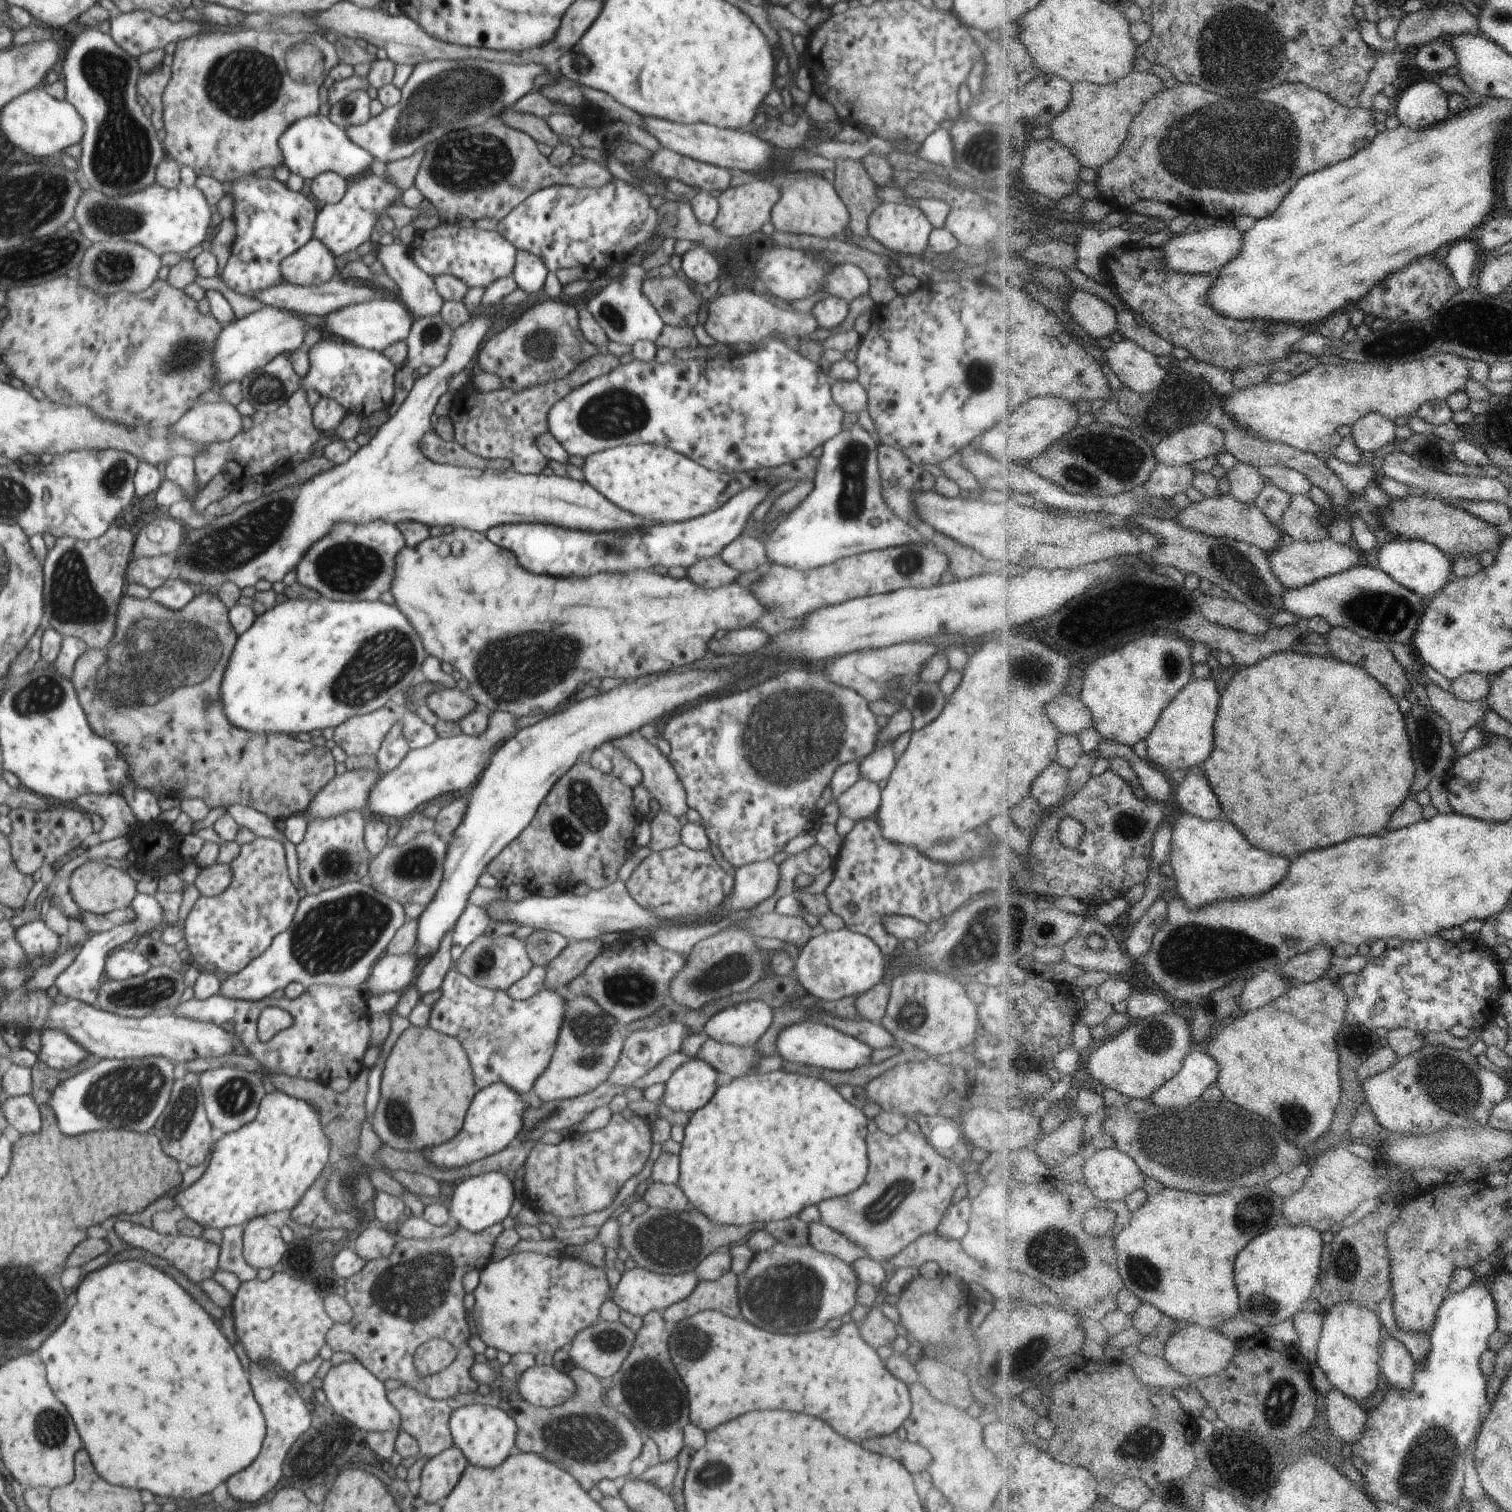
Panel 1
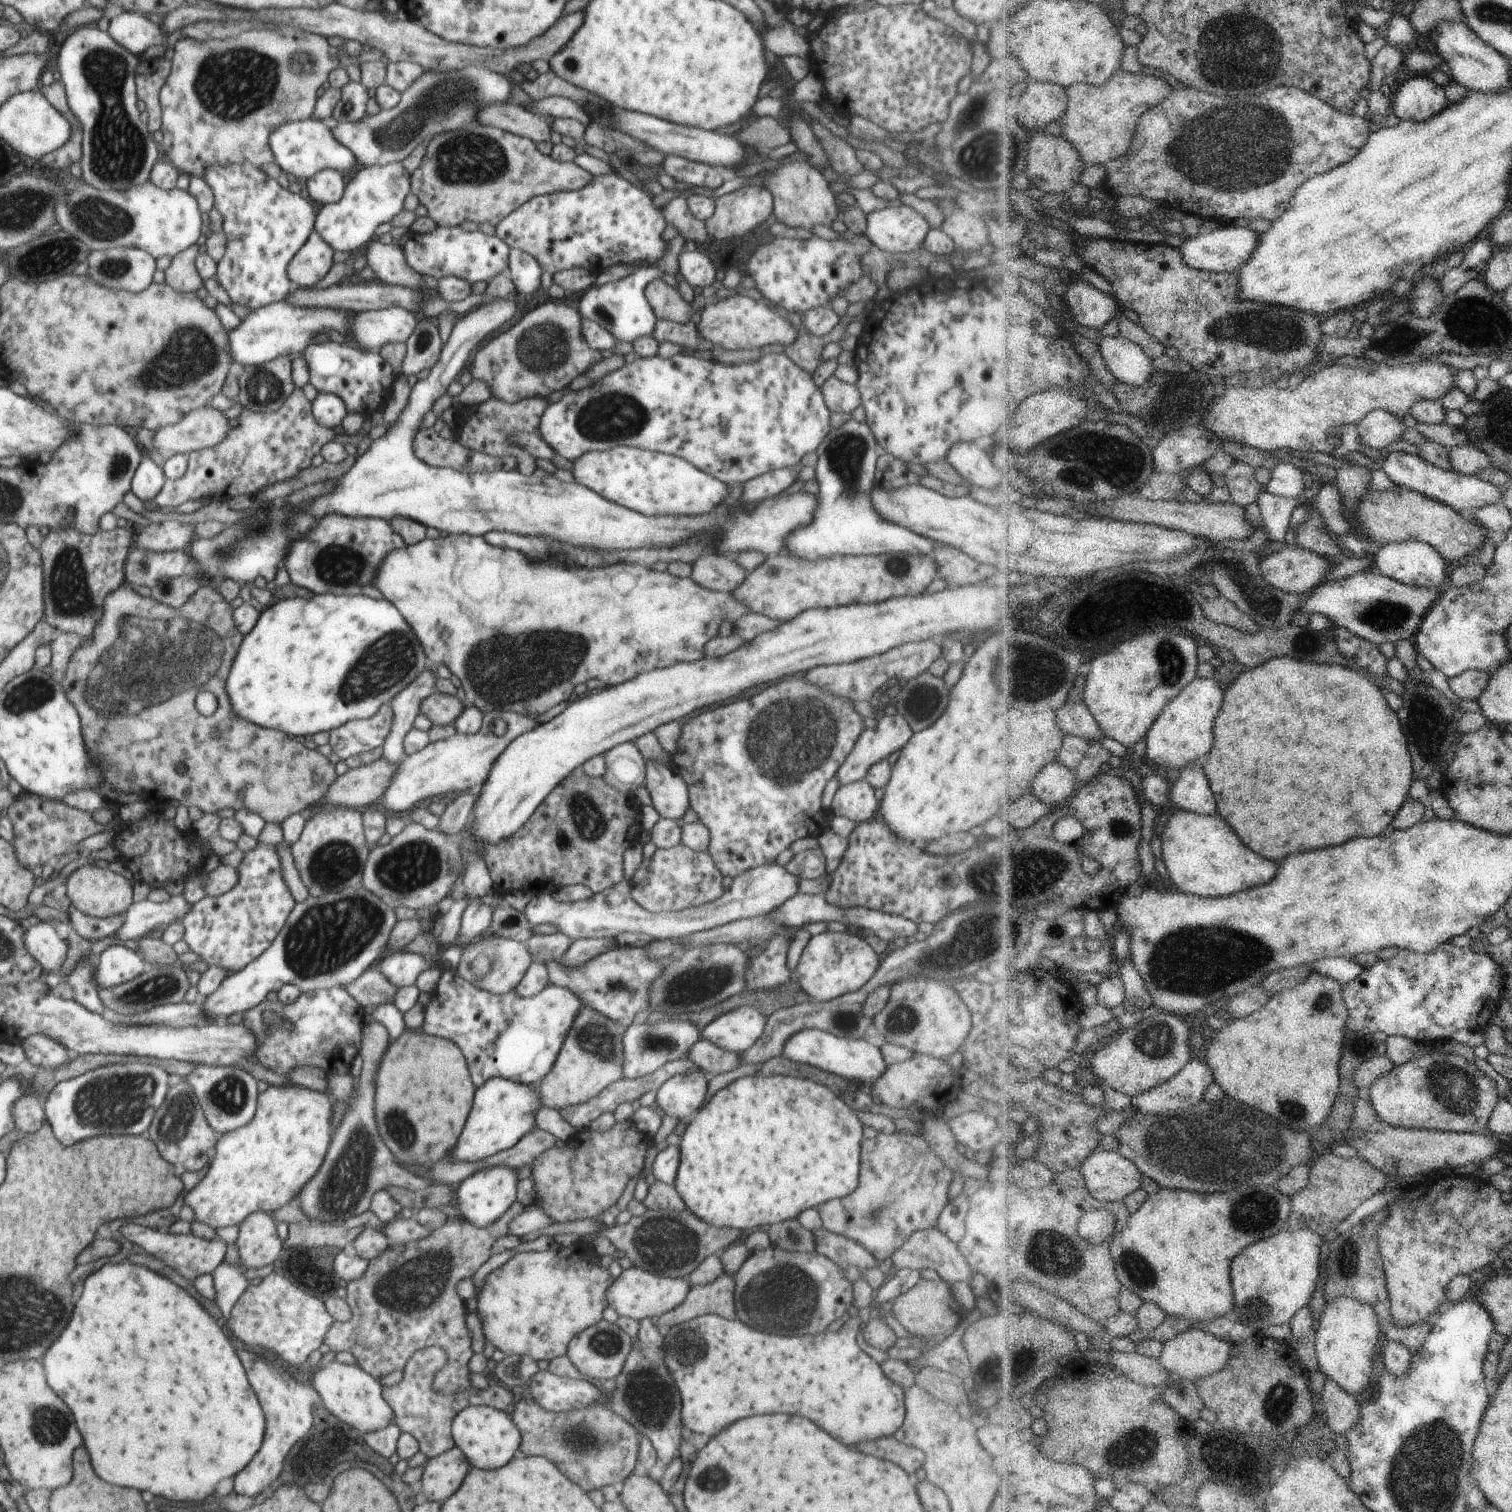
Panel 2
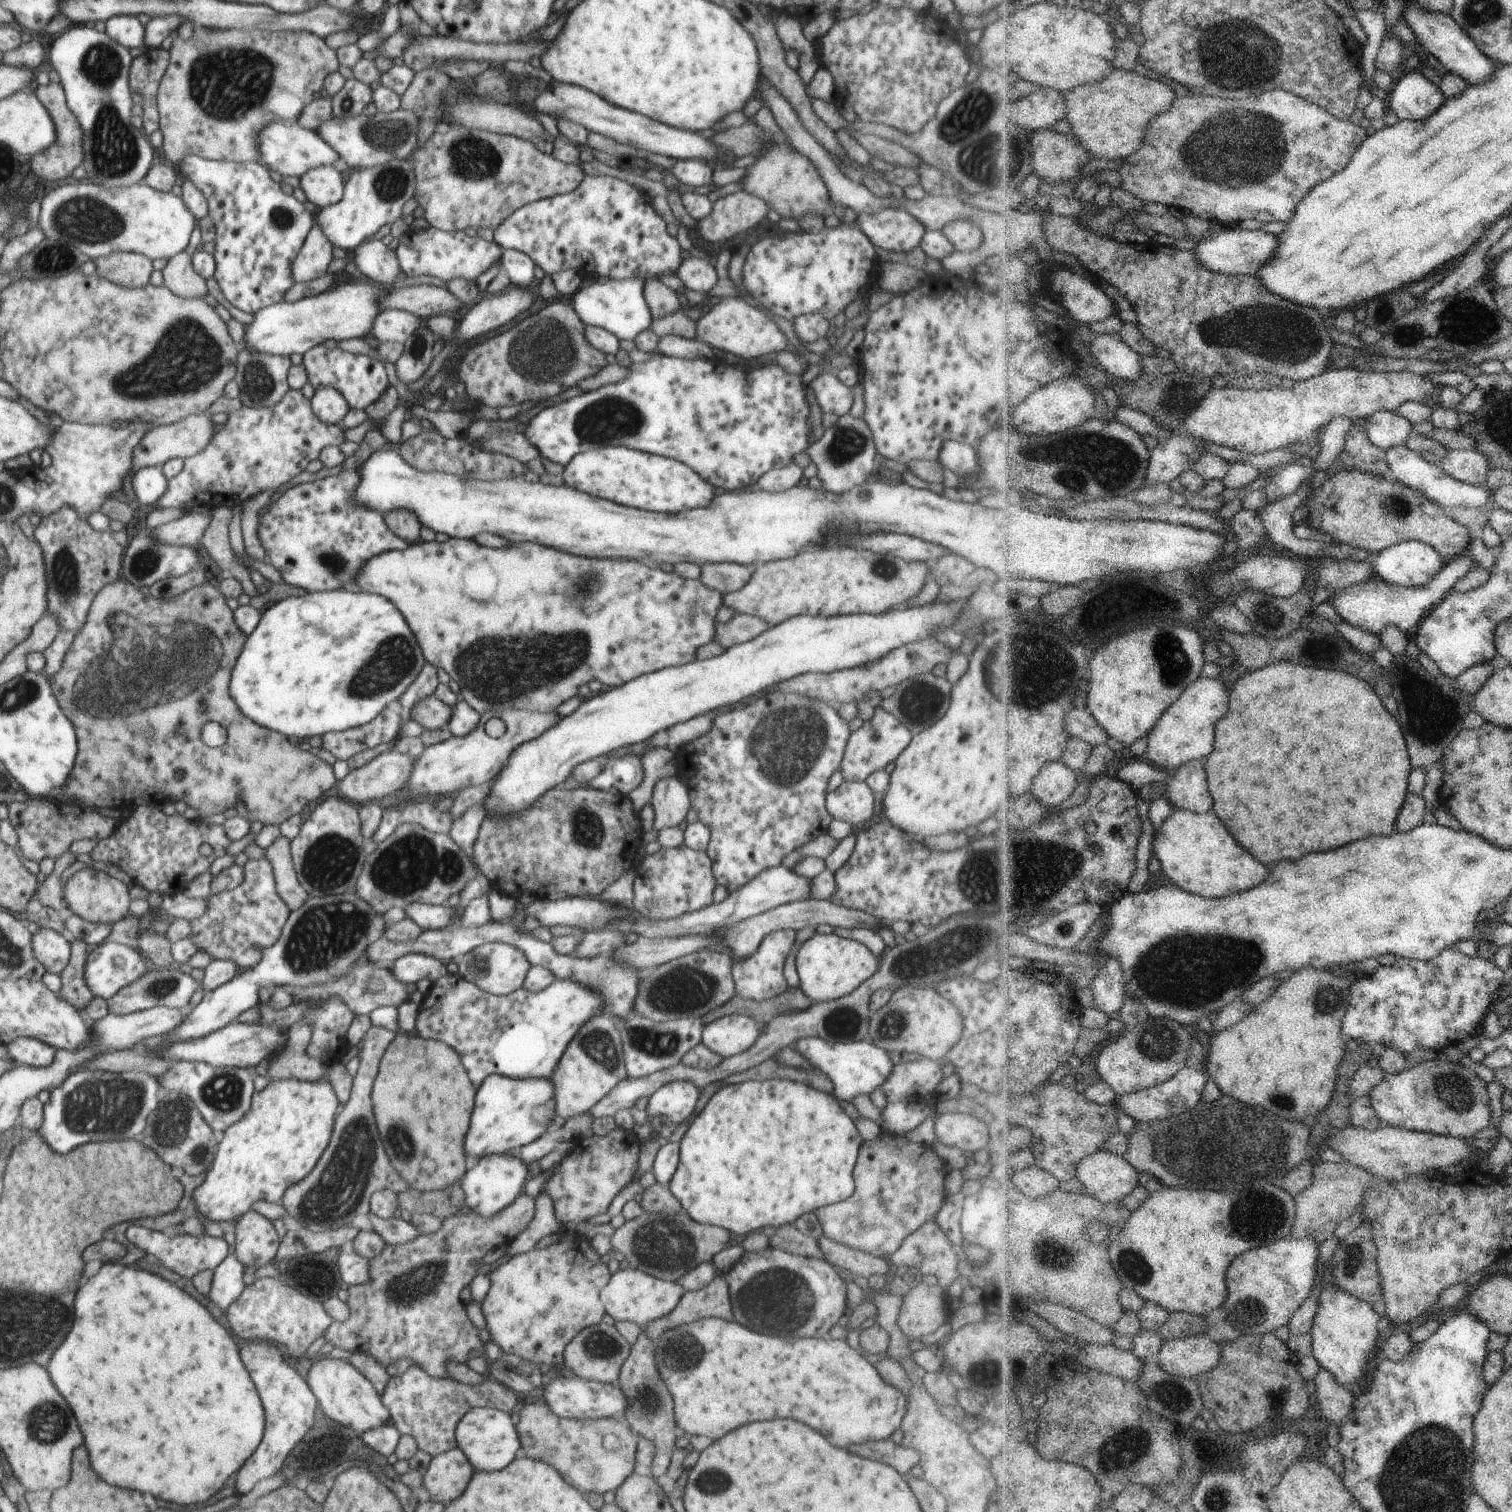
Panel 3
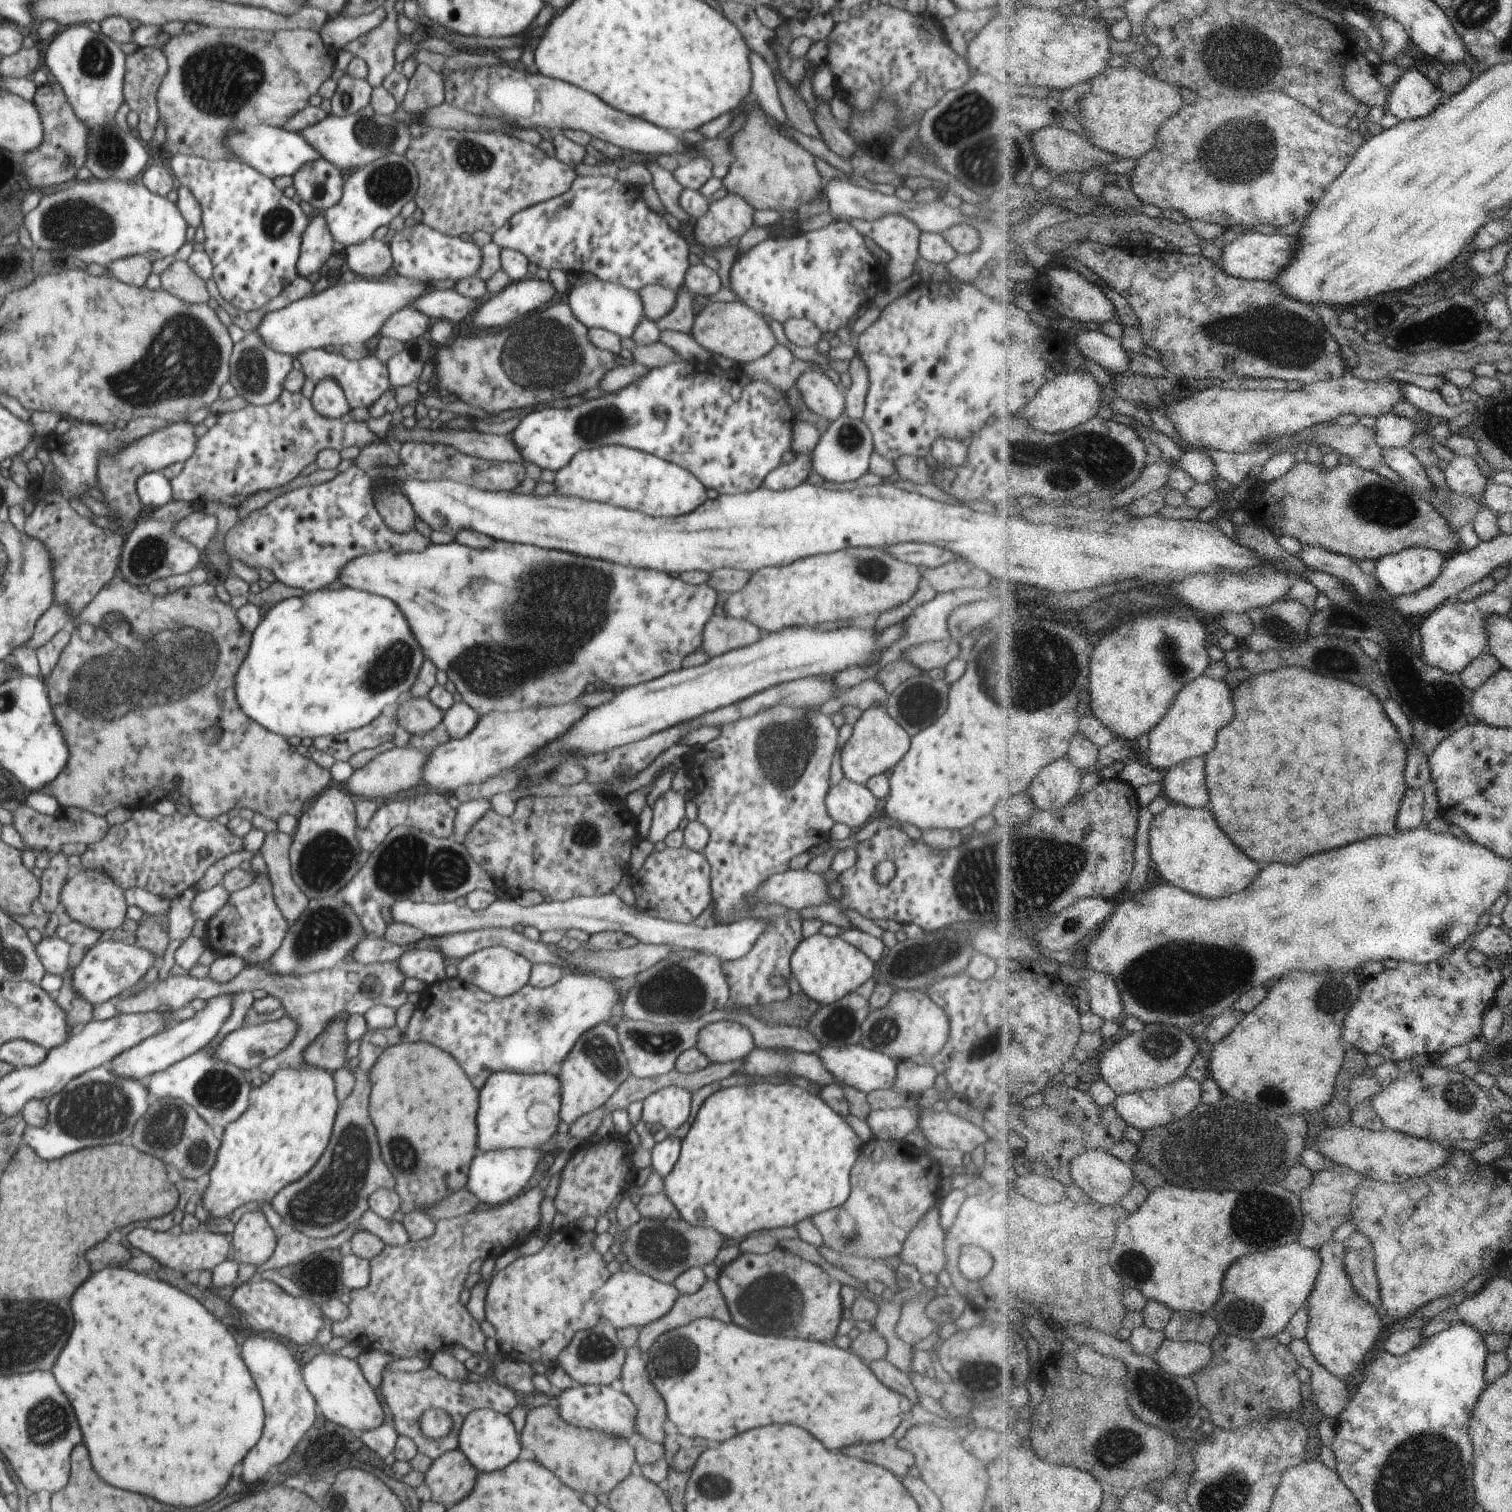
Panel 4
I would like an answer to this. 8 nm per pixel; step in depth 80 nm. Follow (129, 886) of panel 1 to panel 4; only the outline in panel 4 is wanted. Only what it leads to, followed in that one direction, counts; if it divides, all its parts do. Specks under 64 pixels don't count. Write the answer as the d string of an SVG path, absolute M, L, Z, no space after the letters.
M87 870L78 873L64 883L60 893L60 902L72 921L103 933L105 930L114 930L122 926L122 922L126 920L128 904L126 904L124 892L123 888L120 888L102 871Z

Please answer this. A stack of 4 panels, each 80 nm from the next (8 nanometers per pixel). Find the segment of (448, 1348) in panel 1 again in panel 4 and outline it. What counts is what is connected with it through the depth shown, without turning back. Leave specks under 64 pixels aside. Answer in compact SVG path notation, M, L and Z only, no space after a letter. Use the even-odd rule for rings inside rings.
M432 1367L417 1372L383 1370L379 1384L380 1394L388 1404L393 1414L393 1426L399 1435L411 1438L417 1446L417 1452L436 1460L445 1452L454 1450L459 1446L459 1432L463 1420L475 1409L492 1409L494 1412L508 1415L518 1404L518 1395L510 1388L498 1384L496 1379L490 1377L483 1383L477 1384L464 1380L450 1380L448 1376L441 1375ZM429 1408L444 1409L453 1420L453 1427L443 1439L433 1441L427 1439L420 1430L419 1418Z

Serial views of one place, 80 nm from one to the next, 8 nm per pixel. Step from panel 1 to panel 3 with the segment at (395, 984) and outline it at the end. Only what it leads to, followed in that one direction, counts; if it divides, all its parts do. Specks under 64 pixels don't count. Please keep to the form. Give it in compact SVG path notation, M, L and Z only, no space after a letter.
M424 953L405 954L387 965L387 968L400 982L403 982L404 986L422 979L428 979L433 983L447 973L446 962Z

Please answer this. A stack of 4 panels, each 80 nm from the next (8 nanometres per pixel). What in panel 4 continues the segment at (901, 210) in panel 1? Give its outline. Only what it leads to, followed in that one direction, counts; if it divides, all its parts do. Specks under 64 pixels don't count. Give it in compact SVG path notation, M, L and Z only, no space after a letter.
M888 215L870 221L850 220L850 224L863 236L869 236L890 256L886 275L890 283L897 283L910 276L919 256L921 230L904 215Z

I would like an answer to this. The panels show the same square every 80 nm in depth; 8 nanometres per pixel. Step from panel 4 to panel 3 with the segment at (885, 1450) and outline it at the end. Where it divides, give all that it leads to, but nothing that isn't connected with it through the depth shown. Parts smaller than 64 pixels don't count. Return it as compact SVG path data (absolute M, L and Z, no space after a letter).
M890 1438L882 1442L864 1442L864 1444L852 1444L850 1452L856 1452L858 1456L880 1460L896 1468L900 1474L908 1474L912 1466L918 1464L918 1452L897 1445Z

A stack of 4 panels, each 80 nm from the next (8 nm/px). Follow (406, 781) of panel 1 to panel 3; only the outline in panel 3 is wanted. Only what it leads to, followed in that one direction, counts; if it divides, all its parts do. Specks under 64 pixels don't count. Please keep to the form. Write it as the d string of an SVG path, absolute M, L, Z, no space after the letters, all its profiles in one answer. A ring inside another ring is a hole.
M508 709L498 712L484 712L476 728L463 737L450 737L441 743L424 748L424 752L415 760L415 765L407 783L400 790L405 796L416 794L453 794L466 787L490 783L505 765L511 754L525 742L542 736L551 729L560 718L557 711L541 713L522 709ZM490 718L500 718L506 725L501 737L490 737L484 730L484 724Z

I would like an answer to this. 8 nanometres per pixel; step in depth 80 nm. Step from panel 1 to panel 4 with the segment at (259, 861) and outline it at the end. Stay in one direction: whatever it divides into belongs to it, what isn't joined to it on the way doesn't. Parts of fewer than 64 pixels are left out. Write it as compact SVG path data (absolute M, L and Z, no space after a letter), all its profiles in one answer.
M254 873L255 878L250 886L229 893L228 902L207 922L207 934L204 944L220 954L240 956L246 964L268 964L273 953L280 948L289 924L275 903L273 886L260 873Z

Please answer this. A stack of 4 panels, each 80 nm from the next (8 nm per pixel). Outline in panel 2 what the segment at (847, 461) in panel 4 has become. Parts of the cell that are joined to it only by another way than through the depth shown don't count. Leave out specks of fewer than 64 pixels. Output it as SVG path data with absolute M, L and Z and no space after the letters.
M851 418L839 428L832 428L815 451L818 454L815 467L819 484L816 495L818 508L814 520L807 527L794 531L787 539L786 553L808 560L834 555L933 555L936 542L885 521L871 507L869 492L876 486L874 476L880 448L866 422Z

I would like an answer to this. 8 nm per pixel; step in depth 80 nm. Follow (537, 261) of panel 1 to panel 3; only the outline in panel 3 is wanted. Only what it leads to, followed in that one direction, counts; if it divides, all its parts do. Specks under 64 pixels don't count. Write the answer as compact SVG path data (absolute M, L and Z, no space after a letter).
M504 249L500 260L502 270L508 275L512 285L526 289L534 284L535 262L527 254L516 249Z

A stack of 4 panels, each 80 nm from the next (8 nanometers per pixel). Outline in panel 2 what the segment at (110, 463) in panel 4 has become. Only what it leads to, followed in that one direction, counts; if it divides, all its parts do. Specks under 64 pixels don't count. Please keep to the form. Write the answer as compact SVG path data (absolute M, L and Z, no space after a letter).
M212 406L189 412L180 422L155 431L152 446L168 458L172 454L190 454L218 444L230 430L224 412Z

